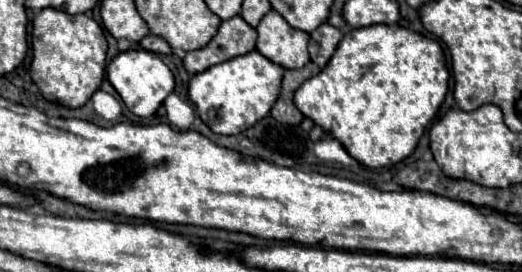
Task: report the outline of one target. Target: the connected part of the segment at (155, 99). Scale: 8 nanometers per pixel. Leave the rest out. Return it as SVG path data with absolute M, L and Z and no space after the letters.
M125 50L119 52L111 64L107 66L107 78L113 84L113 88L117 90L117 94L121 96L121 100L125 102L125 106L141 118L153 116L155 110L163 104L163 100L167 98L167 94L173 92L175 88L175 80L173 80L173 72L163 64L163 60L147 50Z

